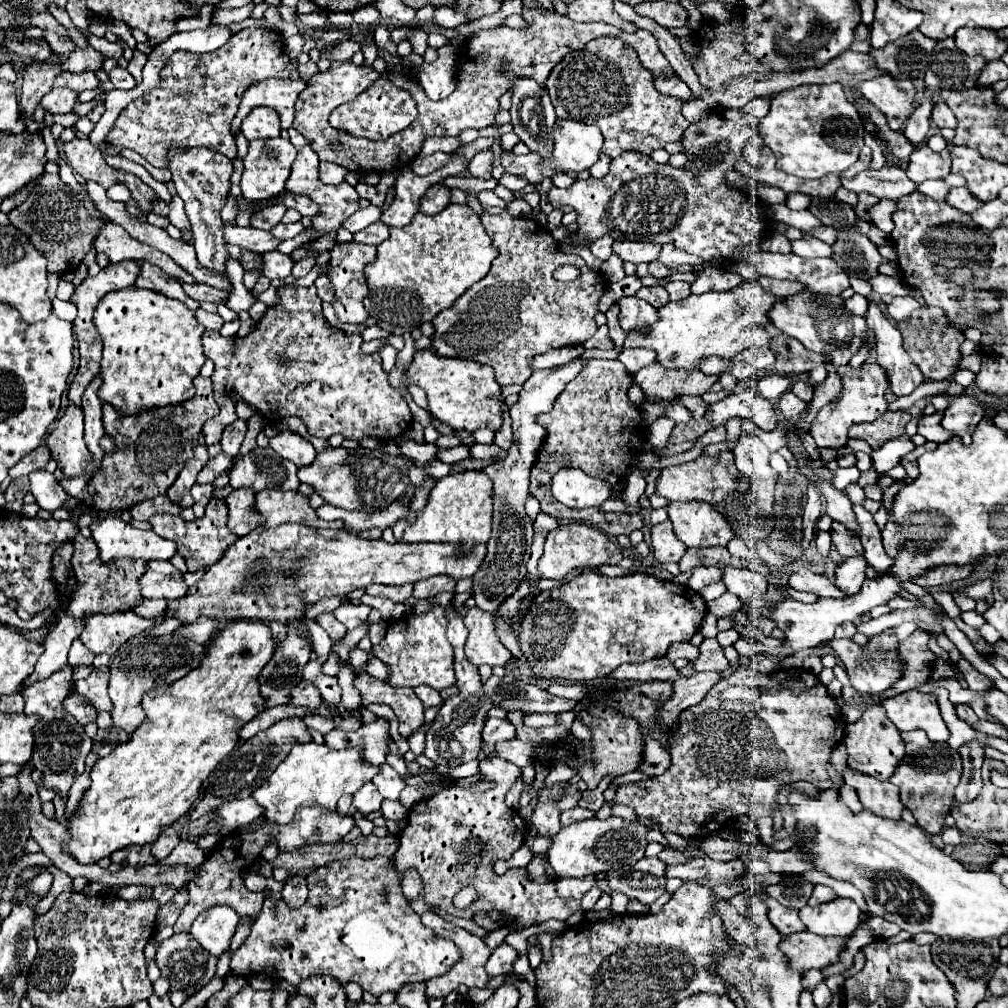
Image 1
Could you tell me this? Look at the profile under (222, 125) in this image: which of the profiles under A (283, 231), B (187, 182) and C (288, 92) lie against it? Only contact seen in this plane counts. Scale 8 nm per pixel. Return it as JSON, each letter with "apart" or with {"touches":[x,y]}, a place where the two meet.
{"A":"apart","B":{"touches":[195,147]},"C":{"touches":[262,80]}}

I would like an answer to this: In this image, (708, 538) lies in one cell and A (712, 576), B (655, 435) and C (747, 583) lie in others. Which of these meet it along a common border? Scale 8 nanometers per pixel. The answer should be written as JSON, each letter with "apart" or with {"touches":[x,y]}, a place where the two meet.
{"A":"apart","B":"apart","C":"apart"}

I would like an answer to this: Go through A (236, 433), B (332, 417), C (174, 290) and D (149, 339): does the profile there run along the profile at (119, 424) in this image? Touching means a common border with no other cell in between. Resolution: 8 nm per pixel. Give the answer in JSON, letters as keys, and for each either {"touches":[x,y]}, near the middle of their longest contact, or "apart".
{"A":"apart","B":{"touches":[216,403]},"C":"apart","D":{"touches":[153,407]}}

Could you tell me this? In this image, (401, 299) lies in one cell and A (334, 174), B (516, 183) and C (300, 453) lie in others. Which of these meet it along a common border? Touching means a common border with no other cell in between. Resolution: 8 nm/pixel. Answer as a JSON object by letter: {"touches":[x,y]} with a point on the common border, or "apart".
{"A":"apart","B":"apart","C":"apart"}

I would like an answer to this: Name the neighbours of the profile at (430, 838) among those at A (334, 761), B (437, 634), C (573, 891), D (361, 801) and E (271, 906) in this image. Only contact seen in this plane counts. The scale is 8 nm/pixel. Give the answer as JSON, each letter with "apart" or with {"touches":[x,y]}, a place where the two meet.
{"A":"apart","B":"apart","C":{"touches":[563,897]},"D":"apart","E":{"touches":[397,868]}}

